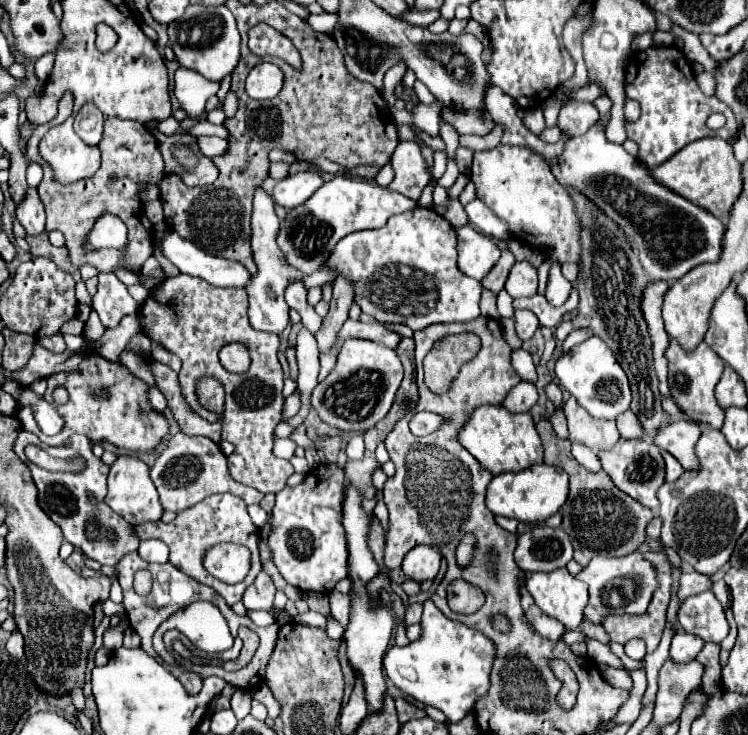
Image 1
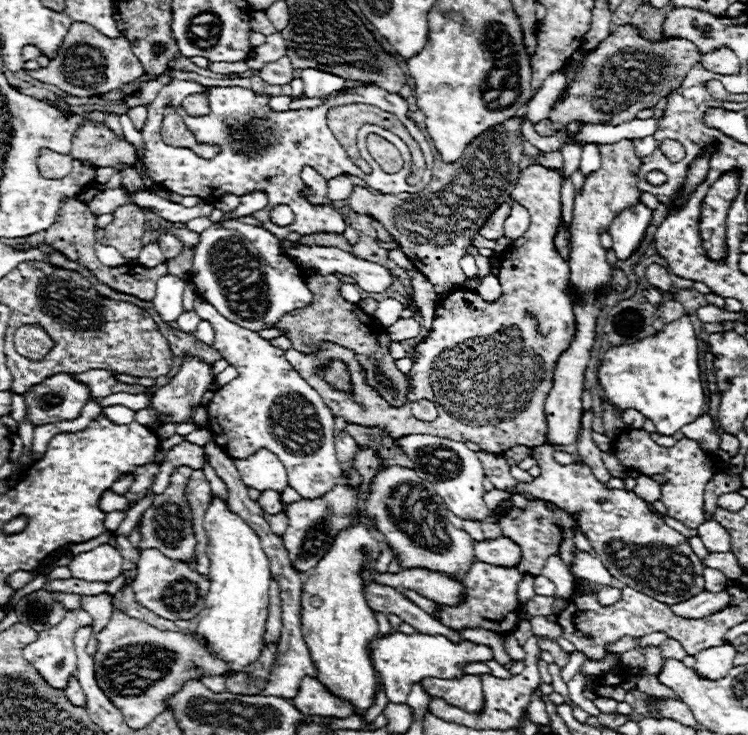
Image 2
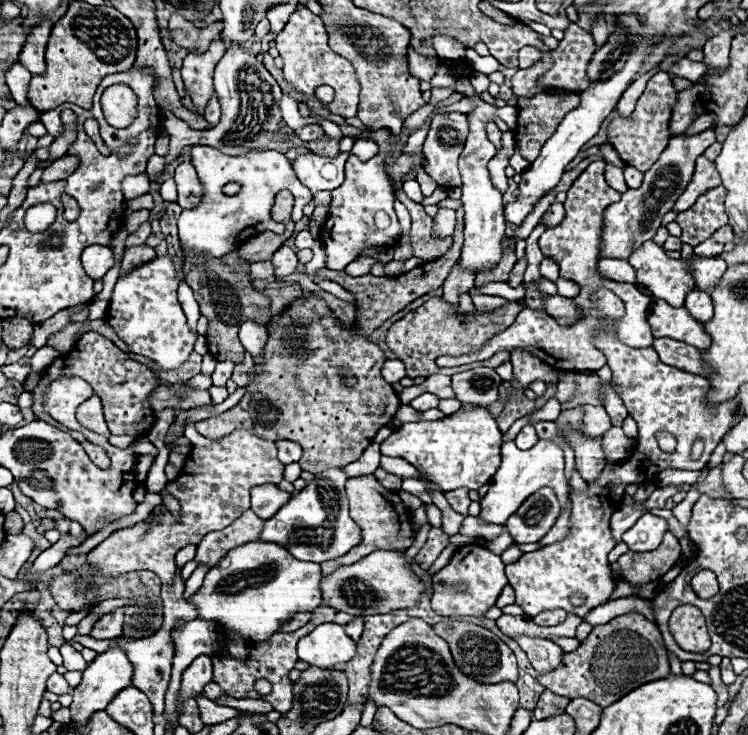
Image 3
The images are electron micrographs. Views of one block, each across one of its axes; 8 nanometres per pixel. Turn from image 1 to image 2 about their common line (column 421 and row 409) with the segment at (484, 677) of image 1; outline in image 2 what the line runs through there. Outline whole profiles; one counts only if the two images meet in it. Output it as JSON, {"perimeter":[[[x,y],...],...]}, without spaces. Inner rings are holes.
{"perimeter":[[[688,316],[664,326],[656,336],[610,348],[602,356],[598,382],[610,402],[620,410],[636,408],[654,422],[662,436],[672,436],[684,424],[694,422],[704,408],[704,390],[698,370],[698,338]]]}

